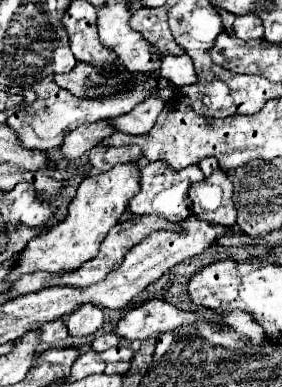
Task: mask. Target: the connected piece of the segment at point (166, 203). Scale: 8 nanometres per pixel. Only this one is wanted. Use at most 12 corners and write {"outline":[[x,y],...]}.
{"outline":[[163,162],[141,168],[141,190],[129,202],[137,216],[183,222],[187,190],[199,166],[173,172]]}

